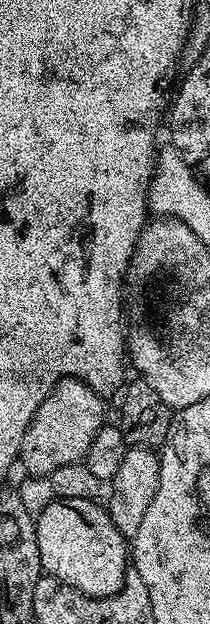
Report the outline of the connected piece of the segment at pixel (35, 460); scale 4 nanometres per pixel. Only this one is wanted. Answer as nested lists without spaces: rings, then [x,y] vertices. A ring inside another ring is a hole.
[[[68,378],[59,381],[45,402],[41,402],[37,414],[33,414],[29,430],[25,430],[19,451],[24,470],[31,476],[47,478],[53,470],[61,470],[61,466],[80,463],[93,438],[97,438],[97,432],[104,426],[103,400],[104,397],[83,380]]]

